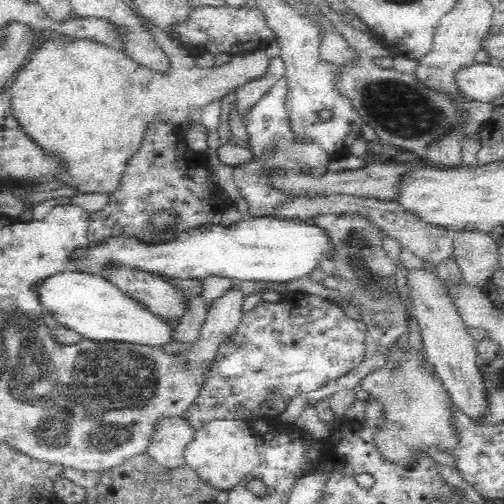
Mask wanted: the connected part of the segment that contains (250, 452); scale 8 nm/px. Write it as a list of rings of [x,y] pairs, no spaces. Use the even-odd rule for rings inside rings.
[[[212,420],[195,432],[194,438],[186,446],[184,458],[185,465],[192,467],[200,478],[211,484],[218,491],[228,491],[234,488],[245,476],[260,464],[260,455],[257,445],[257,434],[248,427],[243,420]]]

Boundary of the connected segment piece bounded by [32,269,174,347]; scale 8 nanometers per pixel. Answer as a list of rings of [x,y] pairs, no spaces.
[[[62,270],[34,284],[32,291],[38,295],[43,313],[50,313],[59,325],[82,334],[88,340],[118,340],[158,347],[172,342],[171,332],[174,328],[168,327],[166,321],[152,314],[138,301],[130,299],[101,274]]]

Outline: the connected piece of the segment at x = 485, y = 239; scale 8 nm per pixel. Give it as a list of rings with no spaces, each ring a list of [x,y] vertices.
[[[483,230],[454,231],[450,236],[453,240],[453,258],[458,263],[462,280],[483,289],[486,280],[498,273],[495,240]]]

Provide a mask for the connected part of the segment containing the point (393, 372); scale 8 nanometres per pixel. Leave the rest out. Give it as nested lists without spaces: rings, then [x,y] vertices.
[[[408,343],[398,348],[394,344],[387,363],[377,371],[368,374],[361,382],[361,388],[367,390],[370,398],[377,398],[383,404],[385,425],[376,436],[377,447],[384,458],[392,462],[406,462],[408,450],[426,452],[427,448],[440,450],[444,446],[454,446],[456,437],[450,421],[450,394],[437,374],[423,363],[424,355]]]

